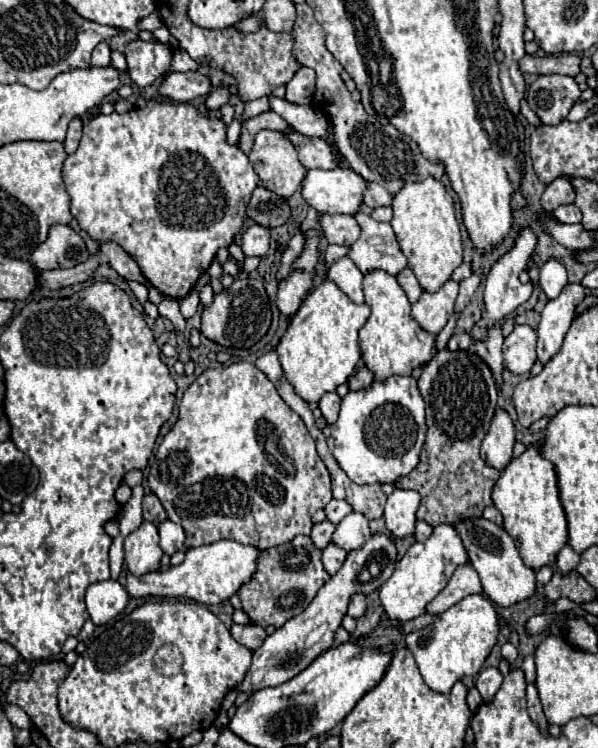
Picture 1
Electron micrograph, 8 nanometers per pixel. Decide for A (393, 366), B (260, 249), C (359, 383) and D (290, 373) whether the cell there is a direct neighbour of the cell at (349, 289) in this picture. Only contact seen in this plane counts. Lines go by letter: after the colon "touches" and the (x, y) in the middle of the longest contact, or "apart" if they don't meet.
A: touches (362, 289)
B: apart
C: apart
D: touches (344, 293)

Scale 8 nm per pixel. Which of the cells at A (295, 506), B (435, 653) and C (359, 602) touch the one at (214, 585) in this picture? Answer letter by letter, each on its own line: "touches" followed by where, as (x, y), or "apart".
A: touches (227, 539)
B: apart
C: apart

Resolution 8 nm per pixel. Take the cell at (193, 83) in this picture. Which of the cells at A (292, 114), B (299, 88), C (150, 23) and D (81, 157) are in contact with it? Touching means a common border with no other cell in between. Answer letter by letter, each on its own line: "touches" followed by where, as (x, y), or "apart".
A: apart
B: apart
C: apart
D: touches (173, 101)

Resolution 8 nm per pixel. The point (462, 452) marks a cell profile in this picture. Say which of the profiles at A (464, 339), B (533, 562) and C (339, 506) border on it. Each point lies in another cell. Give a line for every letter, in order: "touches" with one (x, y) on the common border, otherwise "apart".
A: touches (456, 349)
B: touches (493, 486)
C: apart

